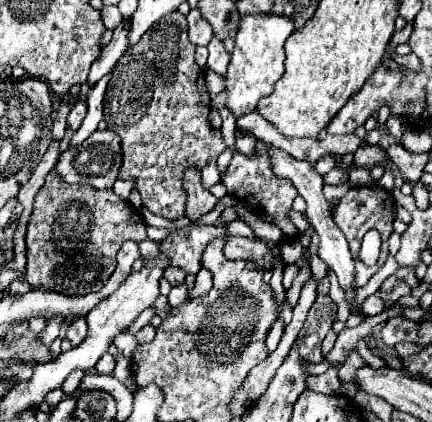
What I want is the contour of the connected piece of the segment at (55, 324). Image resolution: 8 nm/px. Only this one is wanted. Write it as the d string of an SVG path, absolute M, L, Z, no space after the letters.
M53 316L53 318L49 318L47 320L49 324L47 324L47 330L41 334L41 338L43 338L43 344L51 344L59 334L61 334L61 326L63 326L63 322L65 322L65 318L59 318L59 316Z

